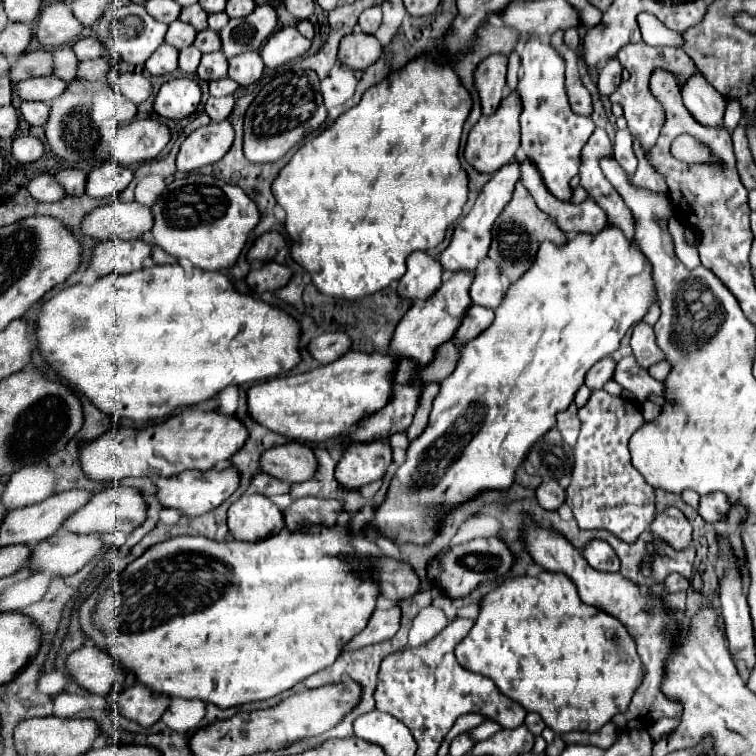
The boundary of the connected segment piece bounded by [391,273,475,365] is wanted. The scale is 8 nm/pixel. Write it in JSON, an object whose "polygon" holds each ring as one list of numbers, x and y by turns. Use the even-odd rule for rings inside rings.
{"polygon":[[453,273,453,277,449,277,447,281,443,281,443,285,427,299,427,301,413,301,413,307,405,313,405,317,399,321,393,341,391,341,391,349,397,357,409,357,413,361,417,361,419,365,425,365,433,359,435,349,445,343,447,339,451,339,451,335,455,333,455,329,459,327,459,323,463,321,471,301,469,301,469,285,473,283,475,273]]}

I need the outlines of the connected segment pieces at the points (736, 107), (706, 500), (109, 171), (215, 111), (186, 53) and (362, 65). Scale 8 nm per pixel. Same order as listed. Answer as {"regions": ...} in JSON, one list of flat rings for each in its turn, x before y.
{"regions":[[[732,101,728,103,726,112,724,115,724,126,727,130,732,133,733,130,737,127,739,123,739,119,742,118,743,111,741,109,741,105,737,103,737,101]],[[707,493,707,495,701,497,697,511,699,511,699,515,701,515,705,521,709,521,709,523,719,521,719,519,723,519,723,517,727,515,727,511,729,511,727,497,725,497,723,493]],[[111,161,89,173,85,193,89,197,111,197,115,193,121,193,131,183,131,179,133,179,131,167,121,167,115,161]],[[233,95,221,97,221,99,209,97,207,103,205,103,205,111,213,121,225,121,229,117,229,113,233,111,233,105,235,105,235,97]],[[195,45,181,49,179,51,179,69,187,75,195,75,195,71,199,67,199,61,201,61,201,55,203,53]],[[351,33,343,37,339,45,339,61,359,71,373,65,381,57,381,53,383,53,383,47,377,41,377,37,367,33]]]}

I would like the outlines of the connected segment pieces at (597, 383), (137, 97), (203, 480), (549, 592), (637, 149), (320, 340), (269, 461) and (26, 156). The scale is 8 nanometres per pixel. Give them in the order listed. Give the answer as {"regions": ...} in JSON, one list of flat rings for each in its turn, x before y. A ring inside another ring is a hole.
{"regions":[[[611,357,601,359,601,361,599,361,597,365,593,365,591,371,587,373,585,385,587,385,589,389,593,389,593,391,603,389,603,385,605,385,609,379,613,379,613,369,615,369,615,361,613,361]],[[113,71,109,73,109,79,111,79,111,85,121,93,125,95,127,99,131,99,133,103,143,103,149,95,151,95,151,81,141,75,141,73,129,73,129,71]],[[229,465,227,469,207,469,207,471,185,471,185,473,177,473,173,477,159,477,157,479,157,497,165,507,173,507,179,509,183,515,187,517,199,517,209,513,211,509,219,507,225,499,229,499,237,487,241,483,241,475,237,473,237,469,233,469,233,465]],[[563,573,513,577,485,595,481,613,467,637,455,647,455,655,461,667,493,679,509,699,521,703,527,711,539,713,555,733,601,729,617,713,625,713,645,677,645,667,641,665,641,657,637,657,637,645,625,625,601,609,583,603,577,587]],[[633,139,633,150,638,158,638,167,631,177,631,182,637,187,653,192,667,191,665,180,648,164,638,139]],[[339,331,323,333,323,335,317,335,315,339,311,339,309,351,321,365,327,365,327,363,333,363,339,357,343,357,351,349,351,345,353,343,347,337,347,333,339,333]],[[289,441,285,445,273,447,263,453,261,469,281,481,301,483,309,481,317,469,317,457,309,445]],[[15,137,13,139,13,157,19,163,33,163,43,155,45,147,37,137]]]}

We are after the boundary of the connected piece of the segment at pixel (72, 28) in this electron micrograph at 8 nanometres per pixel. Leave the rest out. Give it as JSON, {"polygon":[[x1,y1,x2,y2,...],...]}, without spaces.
{"polygon":[[53,3,43,9,37,25,37,39,43,47,61,47,73,41,83,31,83,25,73,17,65,3]]}

